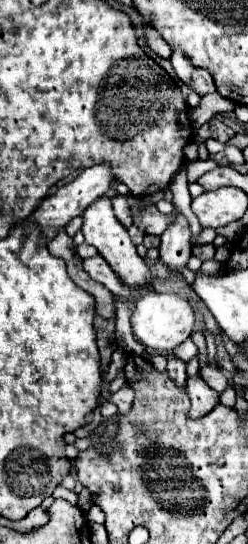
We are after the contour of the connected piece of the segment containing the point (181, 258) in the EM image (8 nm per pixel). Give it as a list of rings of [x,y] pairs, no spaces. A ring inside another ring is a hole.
[[[174,208],[176,220],[166,228],[166,232],[162,234],[162,244],[160,244],[160,260],[168,266],[168,268],[180,268],[186,266],[192,248],[190,248],[190,224],[188,220]]]

